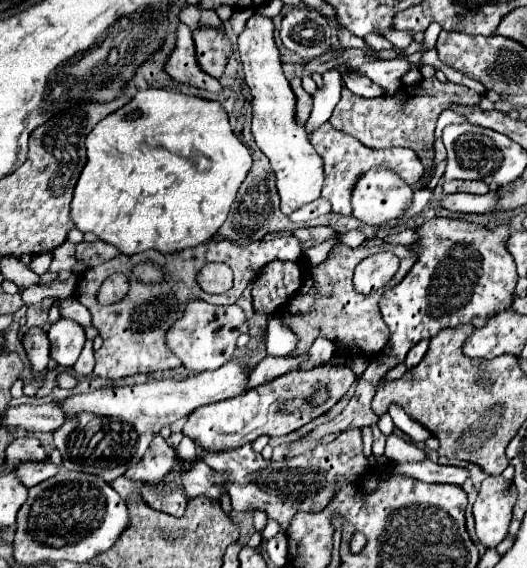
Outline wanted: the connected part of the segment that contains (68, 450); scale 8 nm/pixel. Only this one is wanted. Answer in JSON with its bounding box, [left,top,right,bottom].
[53,357,253,483]

